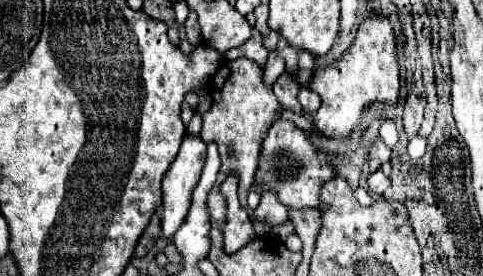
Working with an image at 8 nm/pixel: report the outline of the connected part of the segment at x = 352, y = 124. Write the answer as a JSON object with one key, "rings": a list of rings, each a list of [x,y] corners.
{"rings":[[[386,17],[366,19],[352,49],[334,65],[318,69],[310,81],[310,89],[322,97],[322,107],[314,113],[314,125],[328,137],[344,139],[360,123],[362,111],[372,103],[396,103],[398,101],[398,59],[394,45],[394,31]]]}

